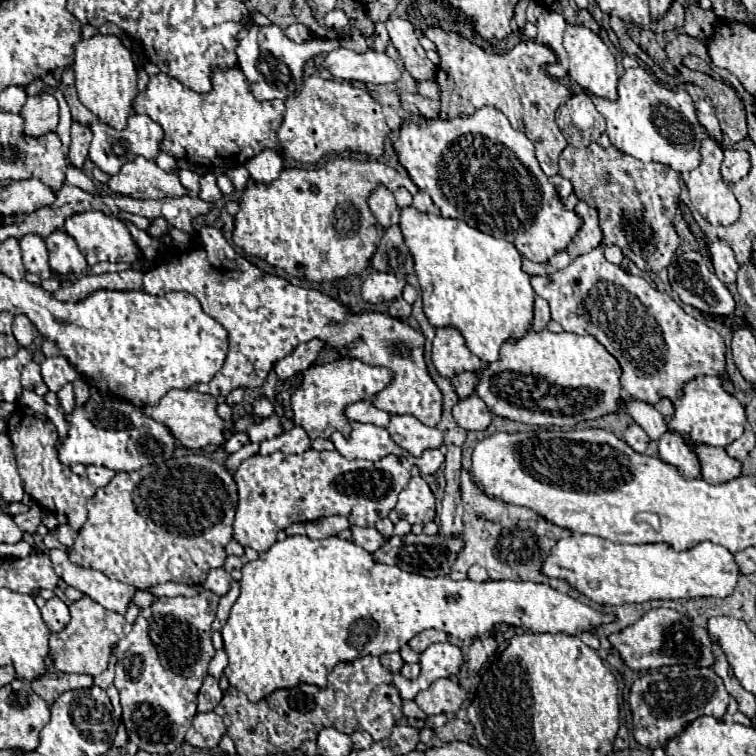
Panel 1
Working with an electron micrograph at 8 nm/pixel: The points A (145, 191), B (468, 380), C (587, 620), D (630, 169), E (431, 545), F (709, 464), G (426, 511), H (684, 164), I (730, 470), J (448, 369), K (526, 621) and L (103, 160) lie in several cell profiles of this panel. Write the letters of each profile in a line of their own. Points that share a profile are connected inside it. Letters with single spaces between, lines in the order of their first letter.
A
B
C K
D
E
F I
G
H
J
L

